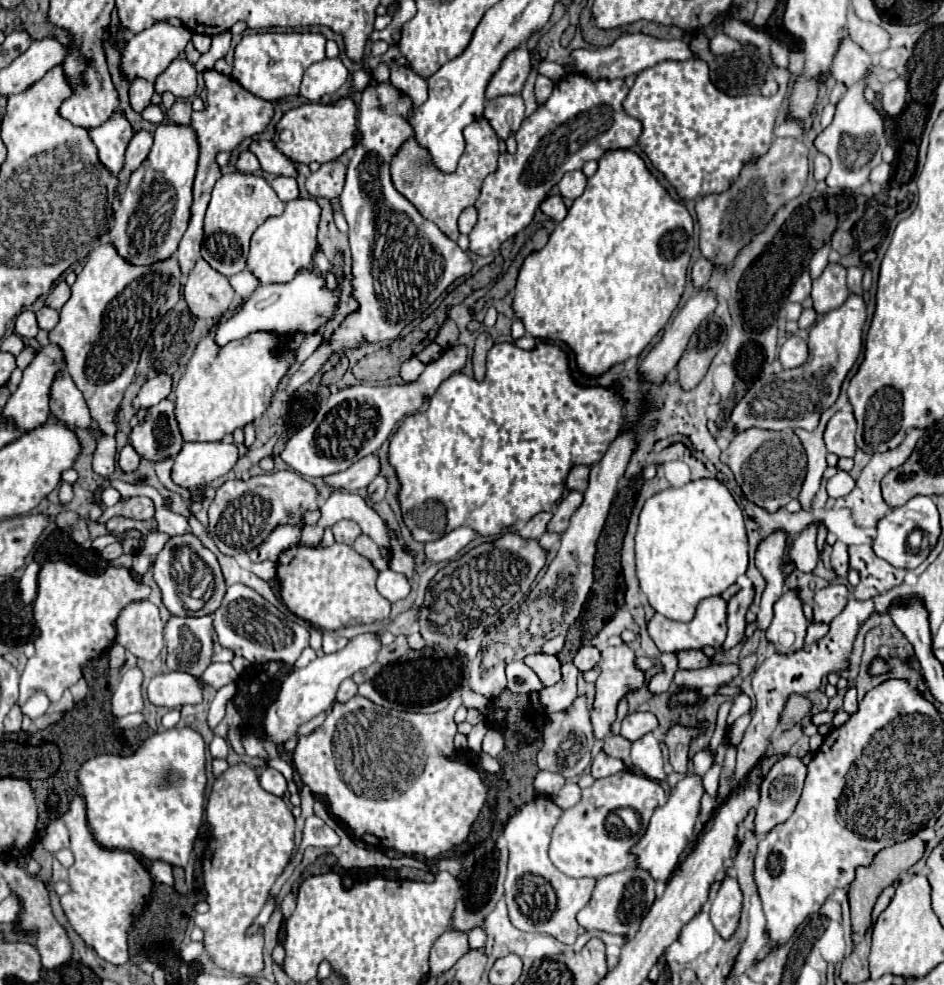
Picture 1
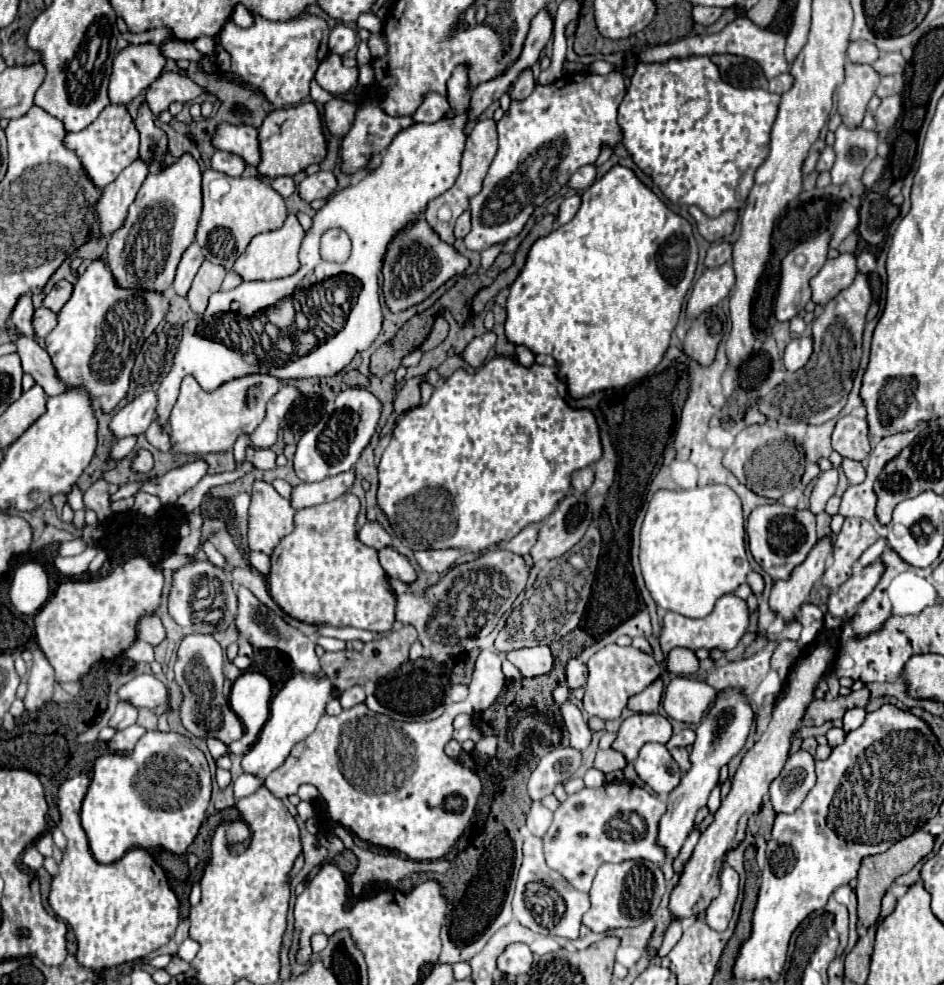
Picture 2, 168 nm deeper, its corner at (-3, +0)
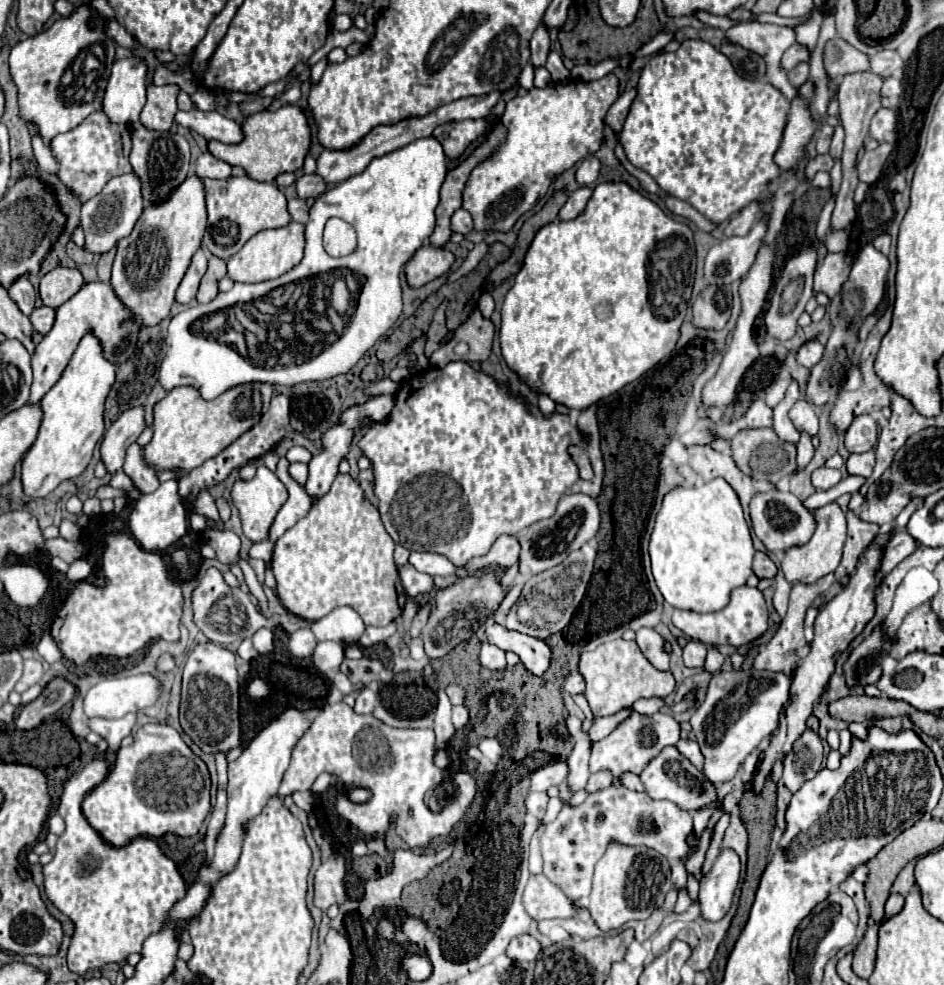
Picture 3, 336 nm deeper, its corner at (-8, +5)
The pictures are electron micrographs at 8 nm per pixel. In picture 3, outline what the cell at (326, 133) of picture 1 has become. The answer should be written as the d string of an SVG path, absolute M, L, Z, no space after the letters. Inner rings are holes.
M281 106L275 112L263 110L249 116L245 122L245 142L241 146L225 146L221 142L209 142L209 152L217 158L229 162L231 166L241 166L245 172L261 182L273 182L283 172L295 172L303 168L305 156L311 148L311 126L307 114L301 106Z

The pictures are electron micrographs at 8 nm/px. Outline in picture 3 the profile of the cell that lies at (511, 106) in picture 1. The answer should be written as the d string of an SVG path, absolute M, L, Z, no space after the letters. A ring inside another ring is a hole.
M541 24L531 38L531 60L529 62L533 64L535 70L545 66L547 54L549 54L549 30Z

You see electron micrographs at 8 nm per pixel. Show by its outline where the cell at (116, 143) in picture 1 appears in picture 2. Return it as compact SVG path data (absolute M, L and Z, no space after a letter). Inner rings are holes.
M108 105L98 115L98 119L90 123L86 129L78 133L68 133L64 137L64 145L78 155L88 179L96 183L96 187L100 189L110 185L122 169L126 169L138 159L138 141L140 141L140 135L134 127L130 113L124 107L116 107L116 105Z

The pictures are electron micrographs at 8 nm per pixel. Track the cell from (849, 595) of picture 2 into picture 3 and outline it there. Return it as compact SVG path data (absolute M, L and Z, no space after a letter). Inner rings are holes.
M901 528L897 532L891 534L889 542L885 544L883 552L881 552L881 562L879 562L879 568L877 568L877 580L887 576L903 558L907 558L913 550L917 548L917 544L913 542L913 538L909 538L907 530Z

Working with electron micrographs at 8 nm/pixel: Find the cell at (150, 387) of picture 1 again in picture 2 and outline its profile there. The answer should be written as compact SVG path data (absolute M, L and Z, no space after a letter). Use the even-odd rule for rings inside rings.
M148 391L136 397L132 403L128 403L122 411L118 411L110 421L114 441L120 441L130 435L142 435L154 419L156 403L156 393Z

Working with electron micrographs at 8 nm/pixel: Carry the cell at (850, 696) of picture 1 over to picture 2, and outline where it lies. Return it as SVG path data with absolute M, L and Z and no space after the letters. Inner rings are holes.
M854 707L850 709L846 715L844 715L844 731L854 731L858 729L862 723L864 723L864 717L866 717L866 711L860 709L860 707Z

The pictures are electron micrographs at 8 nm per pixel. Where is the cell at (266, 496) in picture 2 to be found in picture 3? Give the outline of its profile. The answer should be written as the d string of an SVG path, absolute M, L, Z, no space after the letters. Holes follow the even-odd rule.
M263 464L257 466L257 474L255 474L253 480L235 482L233 492L231 492L231 500L239 508L243 532L251 542L263 542L263 540L269 538L269 528L271 528L277 512L285 504L285 498L287 498L287 490L285 490L283 482L271 470L267 470Z

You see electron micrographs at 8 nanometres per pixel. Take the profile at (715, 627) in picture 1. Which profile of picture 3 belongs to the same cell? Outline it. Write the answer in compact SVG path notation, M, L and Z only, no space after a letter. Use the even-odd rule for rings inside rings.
M739 586L731 592L729 604L713 614L699 614L691 610L675 610L673 624L683 630L691 640L699 640L703 644L713 646L743 646L755 638L759 638L767 630L767 606L765 598L757 588Z

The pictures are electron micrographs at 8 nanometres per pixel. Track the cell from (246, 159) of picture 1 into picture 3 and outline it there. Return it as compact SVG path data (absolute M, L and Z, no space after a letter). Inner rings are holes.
M205 152L197 158L197 168L195 168L195 174L199 178L231 178L231 172L233 172L233 166L219 160L217 156L213 156L211 152Z

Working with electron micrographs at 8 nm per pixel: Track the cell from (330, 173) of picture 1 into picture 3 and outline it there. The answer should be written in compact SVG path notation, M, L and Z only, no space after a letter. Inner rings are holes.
M303 174L303 176L297 180L297 194L299 194L299 198L303 198L303 200L307 200L309 196L317 198L317 196L321 196L325 190L327 190L327 184L325 184L325 180L323 180L319 174Z

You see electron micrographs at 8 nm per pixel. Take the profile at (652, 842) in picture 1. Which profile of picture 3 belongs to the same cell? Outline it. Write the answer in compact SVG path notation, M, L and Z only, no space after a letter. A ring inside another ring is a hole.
M747 670L745 672L715 672L707 696L697 712L691 716L693 734L705 756L703 774L707 780L717 786L725 780L735 778L743 760L777 730L779 710L789 698L791 676L775 674L765 670Z

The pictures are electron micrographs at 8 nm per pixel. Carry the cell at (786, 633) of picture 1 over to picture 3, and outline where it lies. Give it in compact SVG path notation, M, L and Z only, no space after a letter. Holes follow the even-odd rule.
M831 502L831 504L823 506L823 508L817 508L815 514L817 514L817 530L813 532L811 540L805 546L799 546L799 548L793 548L793 550L785 552L783 574L785 574L785 580L789 584L811 584L811 582L817 582L825 574L831 574L841 562L843 544L847 540L845 514L841 512L841 508L835 502Z

